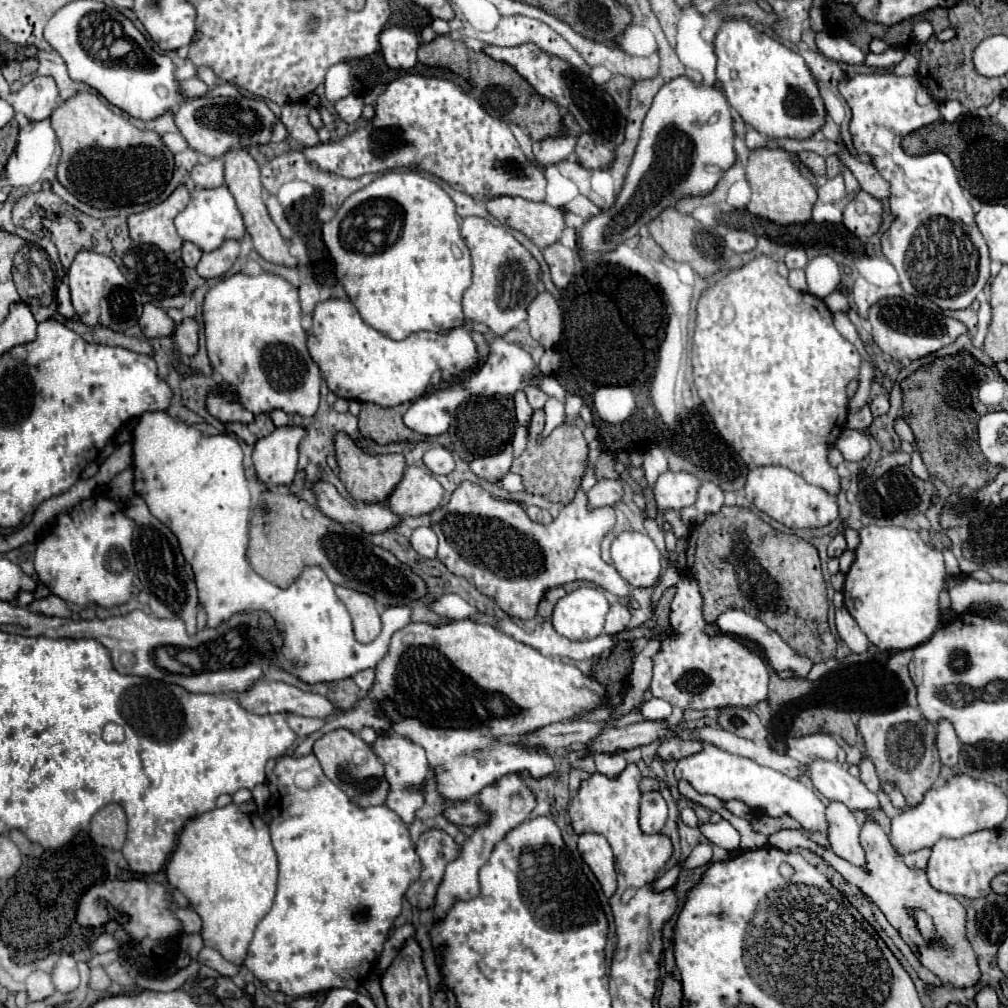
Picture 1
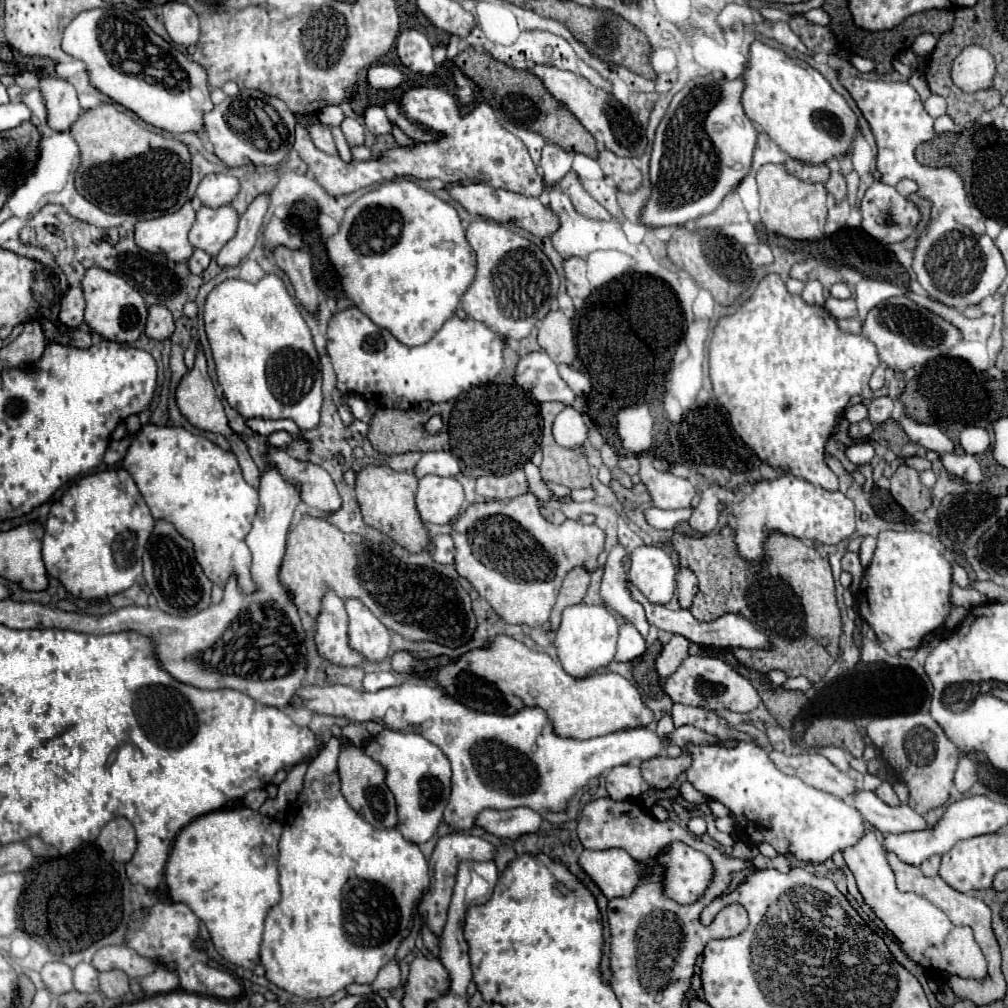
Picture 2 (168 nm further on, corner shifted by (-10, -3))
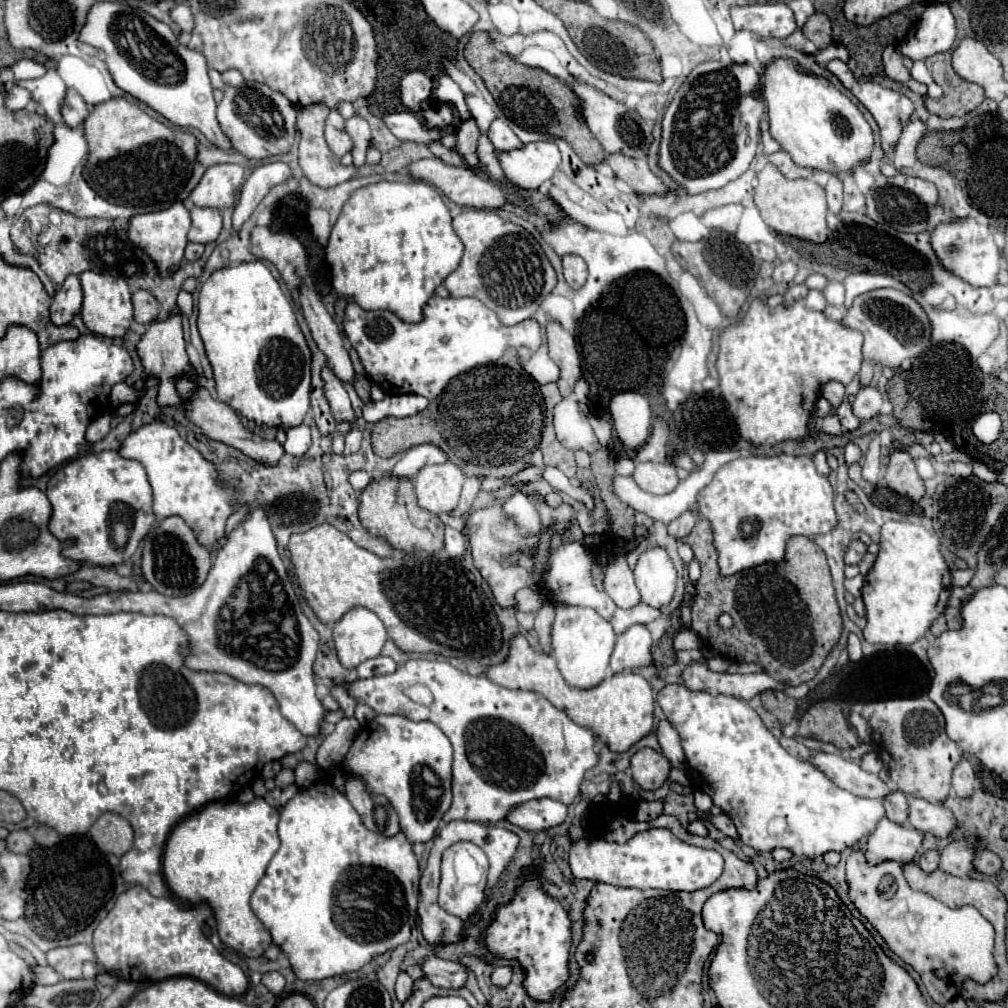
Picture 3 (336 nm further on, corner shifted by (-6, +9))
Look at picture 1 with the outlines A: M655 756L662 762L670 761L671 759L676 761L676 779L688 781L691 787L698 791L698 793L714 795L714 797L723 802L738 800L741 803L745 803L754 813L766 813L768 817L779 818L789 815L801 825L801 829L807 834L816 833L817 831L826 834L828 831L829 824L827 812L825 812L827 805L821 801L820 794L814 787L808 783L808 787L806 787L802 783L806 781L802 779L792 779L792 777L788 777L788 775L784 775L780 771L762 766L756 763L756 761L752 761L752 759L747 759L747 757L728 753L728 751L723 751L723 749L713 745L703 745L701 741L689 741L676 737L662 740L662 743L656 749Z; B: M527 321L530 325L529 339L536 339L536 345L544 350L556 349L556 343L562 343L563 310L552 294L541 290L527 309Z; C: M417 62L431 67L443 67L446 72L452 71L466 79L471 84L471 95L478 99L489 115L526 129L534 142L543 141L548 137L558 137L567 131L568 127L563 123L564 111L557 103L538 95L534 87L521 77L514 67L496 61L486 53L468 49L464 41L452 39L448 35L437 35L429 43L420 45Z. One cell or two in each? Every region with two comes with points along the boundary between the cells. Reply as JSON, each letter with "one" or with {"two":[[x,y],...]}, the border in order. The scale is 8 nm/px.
{"A":{"two":[[703,745],[697,752],[684,756],[676,762]]},"B":"one","C":"one"}

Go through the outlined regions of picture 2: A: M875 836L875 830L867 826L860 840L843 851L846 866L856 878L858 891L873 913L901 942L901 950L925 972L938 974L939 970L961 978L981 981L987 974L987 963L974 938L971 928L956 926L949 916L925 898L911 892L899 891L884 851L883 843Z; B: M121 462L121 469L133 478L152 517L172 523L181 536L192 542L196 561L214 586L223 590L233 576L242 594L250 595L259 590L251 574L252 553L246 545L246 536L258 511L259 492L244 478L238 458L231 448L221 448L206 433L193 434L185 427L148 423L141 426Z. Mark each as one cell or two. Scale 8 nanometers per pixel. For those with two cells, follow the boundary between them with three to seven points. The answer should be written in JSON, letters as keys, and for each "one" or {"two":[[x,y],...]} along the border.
{"A":"one","B":"one"}

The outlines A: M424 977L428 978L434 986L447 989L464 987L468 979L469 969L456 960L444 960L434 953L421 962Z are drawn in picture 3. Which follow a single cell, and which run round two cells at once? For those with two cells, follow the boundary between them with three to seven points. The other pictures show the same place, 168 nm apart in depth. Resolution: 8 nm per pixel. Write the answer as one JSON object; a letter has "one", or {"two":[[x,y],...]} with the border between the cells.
{"A":"one"}

